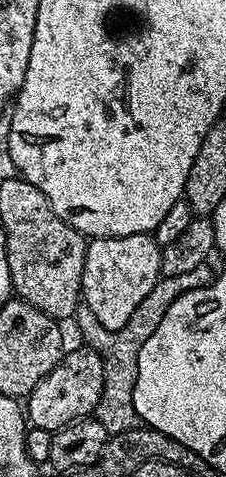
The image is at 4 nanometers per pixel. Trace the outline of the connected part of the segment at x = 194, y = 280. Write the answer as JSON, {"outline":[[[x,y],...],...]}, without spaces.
{"outline":[[[198,267],[189,273],[163,275],[159,283],[153,285],[149,297],[145,297],[145,301],[141,301],[137,309],[133,309],[133,317],[129,317],[129,321],[125,321],[125,325],[116,331],[105,330],[97,321],[97,317],[93,317],[91,310],[85,305],[80,306],[77,320],[79,319],[79,327],[87,338],[84,340],[103,358],[103,388],[101,401],[95,406],[94,418],[103,423],[111,435],[140,426],[139,414],[133,409],[133,385],[137,381],[137,357],[141,353],[141,345],[145,345],[145,341],[149,341],[149,337],[157,333],[157,325],[161,325],[161,317],[165,317],[169,305],[173,305],[177,297],[203,286],[204,273],[204,268]]]}

